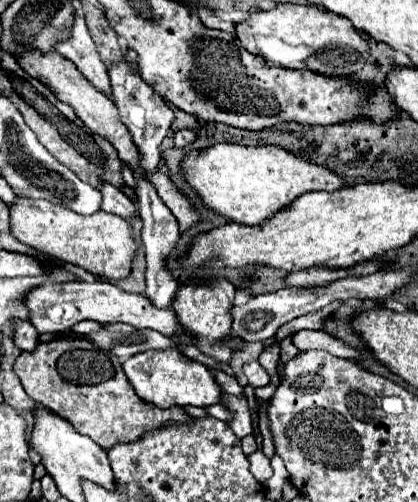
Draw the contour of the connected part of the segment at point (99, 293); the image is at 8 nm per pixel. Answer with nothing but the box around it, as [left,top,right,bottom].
[25,280,189,342]

